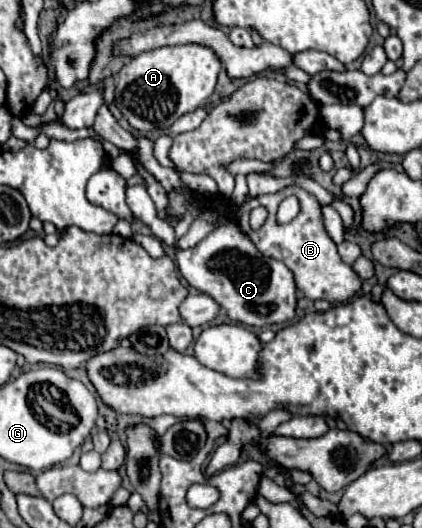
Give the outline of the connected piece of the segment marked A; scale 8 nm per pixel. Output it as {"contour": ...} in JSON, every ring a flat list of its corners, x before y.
{"contour":[[173,45,157,47,139,53,119,71,115,85,115,105,129,121,131,127,141,133,165,131,179,117,201,107,215,89,221,61,203,45]]}

